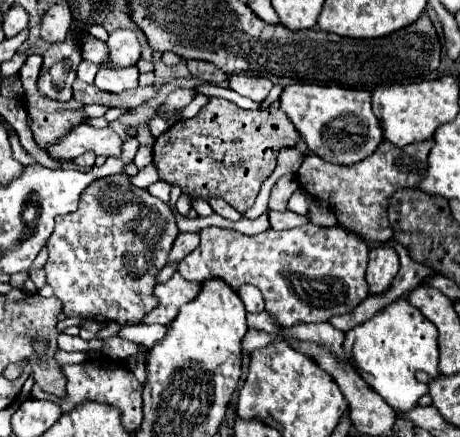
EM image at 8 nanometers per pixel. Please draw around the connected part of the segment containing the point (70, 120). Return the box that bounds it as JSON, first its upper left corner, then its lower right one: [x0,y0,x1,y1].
[17,54,89,146]

